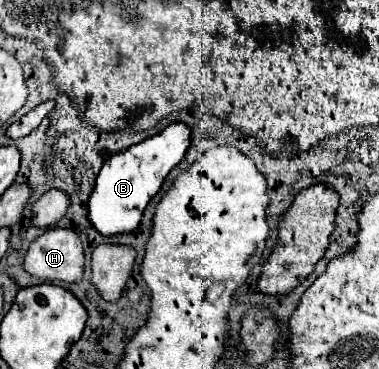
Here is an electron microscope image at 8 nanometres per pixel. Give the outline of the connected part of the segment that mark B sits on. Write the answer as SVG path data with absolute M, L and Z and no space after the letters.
M182 122L170 124L160 134L122 150L120 154L112 154L112 158L104 160L100 174L96 176L94 190L88 198L88 220L102 236L116 236L136 230L140 224L142 212L146 204L156 196L162 188L168 172L184 158L190 146L190 128Z

